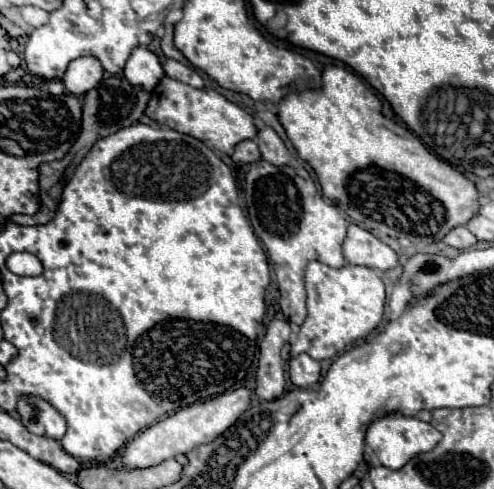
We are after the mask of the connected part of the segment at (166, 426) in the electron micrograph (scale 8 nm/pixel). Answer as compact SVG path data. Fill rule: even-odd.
M239 387L239 389L233 389L233 391L225 391L223 395L209 399L205 403L193 403L193 405L177 411L175 415L165 417L163 421L151 425L149 429L139 433L135 439L131 439L125 445L123 467L129 469L129 471L155 467L155 465L159 465L167 459L173 459L177 455L185 455L199 445L211 443L225 429L229 429L241 417L243 411L249 409L249 403L251 403L251 391L245 389L245 387Z

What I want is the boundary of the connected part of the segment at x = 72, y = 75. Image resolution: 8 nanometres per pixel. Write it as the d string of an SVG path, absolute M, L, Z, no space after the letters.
M81 57L81 59L75 59L73 63L69 63L67 67L67 73L63 77L63 85L65 85L65 91L71 93L71 95L85 95L89 89L93 89L101 77L103 77L103 67L99 63L99 59L95 57Z

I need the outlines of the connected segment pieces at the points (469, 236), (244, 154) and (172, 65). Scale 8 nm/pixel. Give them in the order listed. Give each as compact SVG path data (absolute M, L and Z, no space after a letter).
M453 227L445 237L443 237L443 241L447 243L447 245L451 245L451 247L455 247L455 249L469 249L469 247L473 247L475 243L477 243L477 239L475 239L475 235L471 233L471 231L467 231L465 227Z
M247 139L247 141L239 141L235 145L235 151L233 151L231 159L235 163L253 163L253 161L261 159L261 153L257 151L257 143L253 139Z
M167 59L163 63L163 69L165 69L165 75L171 77L171 79L177 79L181 83L187 83L195 89L203 89L203 79L199 77L199 73L193 69L193 67L187 67L175 59Z

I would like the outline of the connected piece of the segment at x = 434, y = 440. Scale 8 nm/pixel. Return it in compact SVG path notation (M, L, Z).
M393 413L393 415L387 415L383 419L373 421L367 429L367 439L365 441L375 451L377 459L383 467L397 471L407 461L411 461L413 457L431 451L441 441L441 433L431 423L423 423L415 417L403 417L399 413Z

